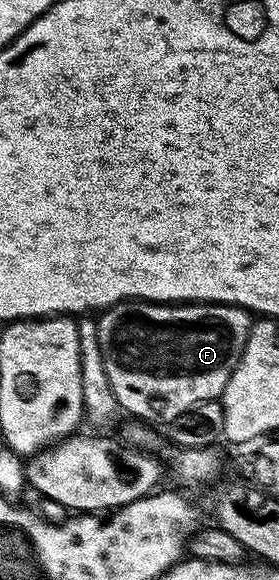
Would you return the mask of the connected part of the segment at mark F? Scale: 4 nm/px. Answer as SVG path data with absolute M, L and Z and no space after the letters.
M126 300L124 304L115 304L111 308L104 309L97 320L99 346L103 350L103 366L107 366L107 379L111 381L111 390L115 390L118 405L124 411L126 408L131 415L138 416L141 422L146 425L161 424L161 426L167 426L172 420L179 418L179 414L191 410L191 406L218 399L243 354L245 343L249 337L249 328L253 322L254 317L249 311L230 304L152 304L149 300Z

